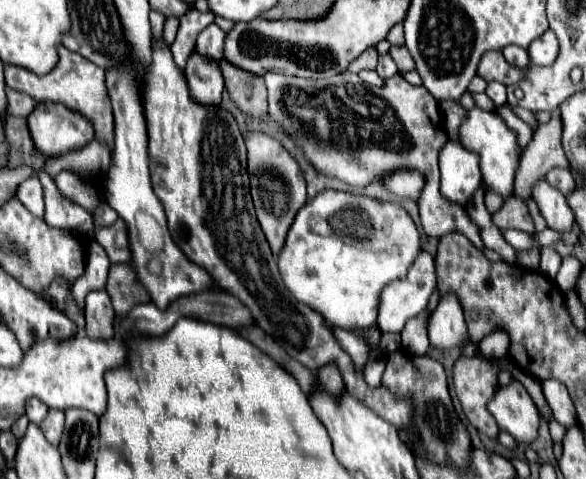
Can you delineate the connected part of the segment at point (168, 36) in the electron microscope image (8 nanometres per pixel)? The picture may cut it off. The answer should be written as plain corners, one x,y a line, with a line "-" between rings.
167,17
167,21
165,21
165,29
163,29
163,37
165,37
165,41
167,41
169,45
175,41
177,27
179,27
179,19
177,19
177,17

